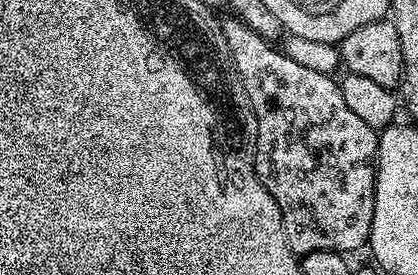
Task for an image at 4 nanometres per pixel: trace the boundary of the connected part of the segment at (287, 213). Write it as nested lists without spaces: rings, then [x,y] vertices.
[[[237,18],[229,19],[222,20],[222,33],[228,42],[230,64],[232,65],[232,71],[240,74],[240,82],[244,82],[244,90],[252,102],[252,110],[256,114],[256,122],[258,123],[258,133],[256,134],[256,142],[254,143],[254,174],[260,178],[260,182],[263,188],[268,190],[268,194],[272,194],[272,198],[280,210],[282,229],[284,230],[284,238],[288,242],[288,246],[294,252],[295,256],[299,258],[313,252],[351,254],[350,252],[356,251],[357,248],[365,249],[370,239],[370,231],[372,230],[374,174],[378,163],[379,133],[372,126],[368,126],[368,122],[361,120],[344,103],[341,83],[333,75],[325,76],[324,74],[320,74],[320,70],[308,70],[308,66],[300,66],[300,62],[288,58],[281,47],[275,46],[271,41],[266,40],[265,37],[254,32],[242,20]]]

